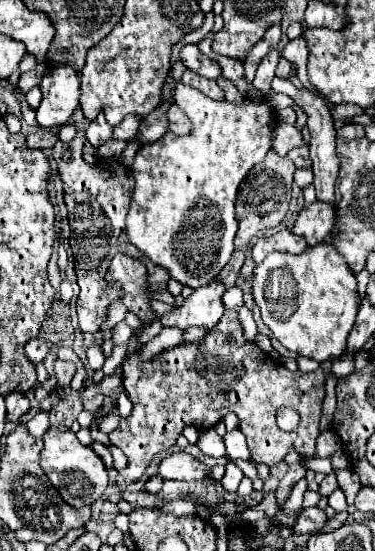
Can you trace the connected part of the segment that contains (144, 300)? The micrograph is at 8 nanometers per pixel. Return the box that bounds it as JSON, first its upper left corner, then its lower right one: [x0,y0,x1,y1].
[105,254,325,482]

